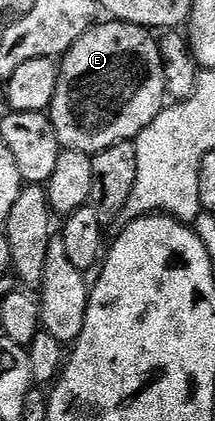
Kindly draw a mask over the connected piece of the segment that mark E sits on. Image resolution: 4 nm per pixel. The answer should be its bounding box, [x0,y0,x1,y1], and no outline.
[47,20,167,154]

